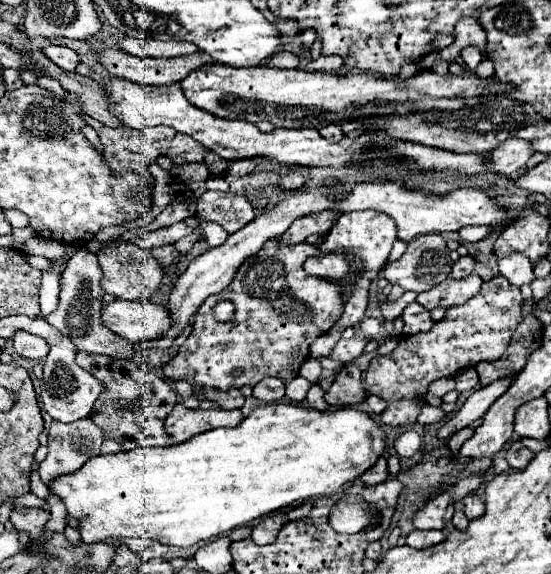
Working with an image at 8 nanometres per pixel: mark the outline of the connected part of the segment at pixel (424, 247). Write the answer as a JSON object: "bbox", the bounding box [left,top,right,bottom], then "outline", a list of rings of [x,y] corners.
{"bbox":[381,234,453,292],"outline":[[[425,234],[425,236],[419,236],[419,238],[411,240],[407,244],[407,252],[403,254],[403,258],[399,258],[397,262],[387,264],[381,270],[381,276],[387,278],[391,284],[397,284],[405,290],[425,292],[425,290],[431,290],[433,286],[441,284],[451,274],[451,266],[453,266],[453,262],[449,258],[449,250],[447,250],[447,244],[445,244],[443,236]]]}

